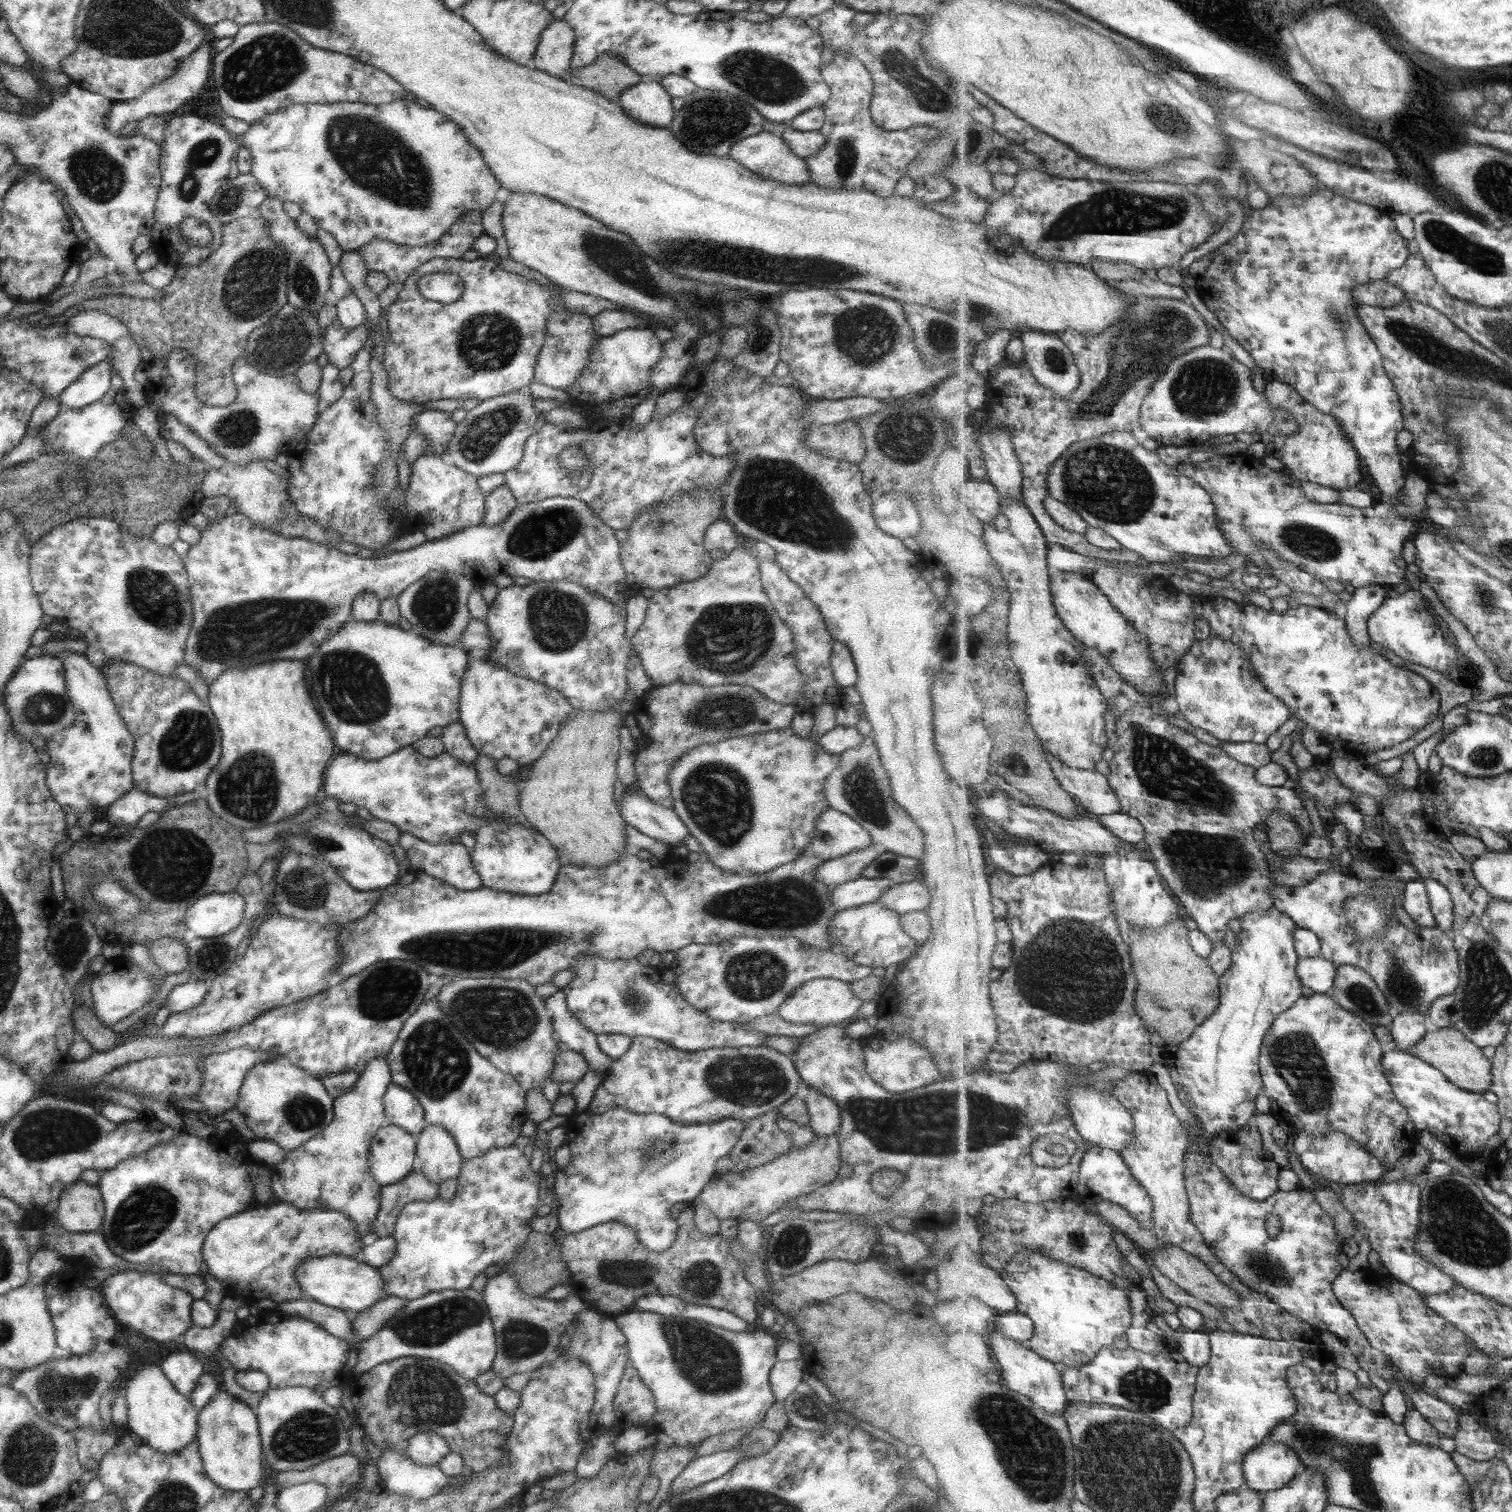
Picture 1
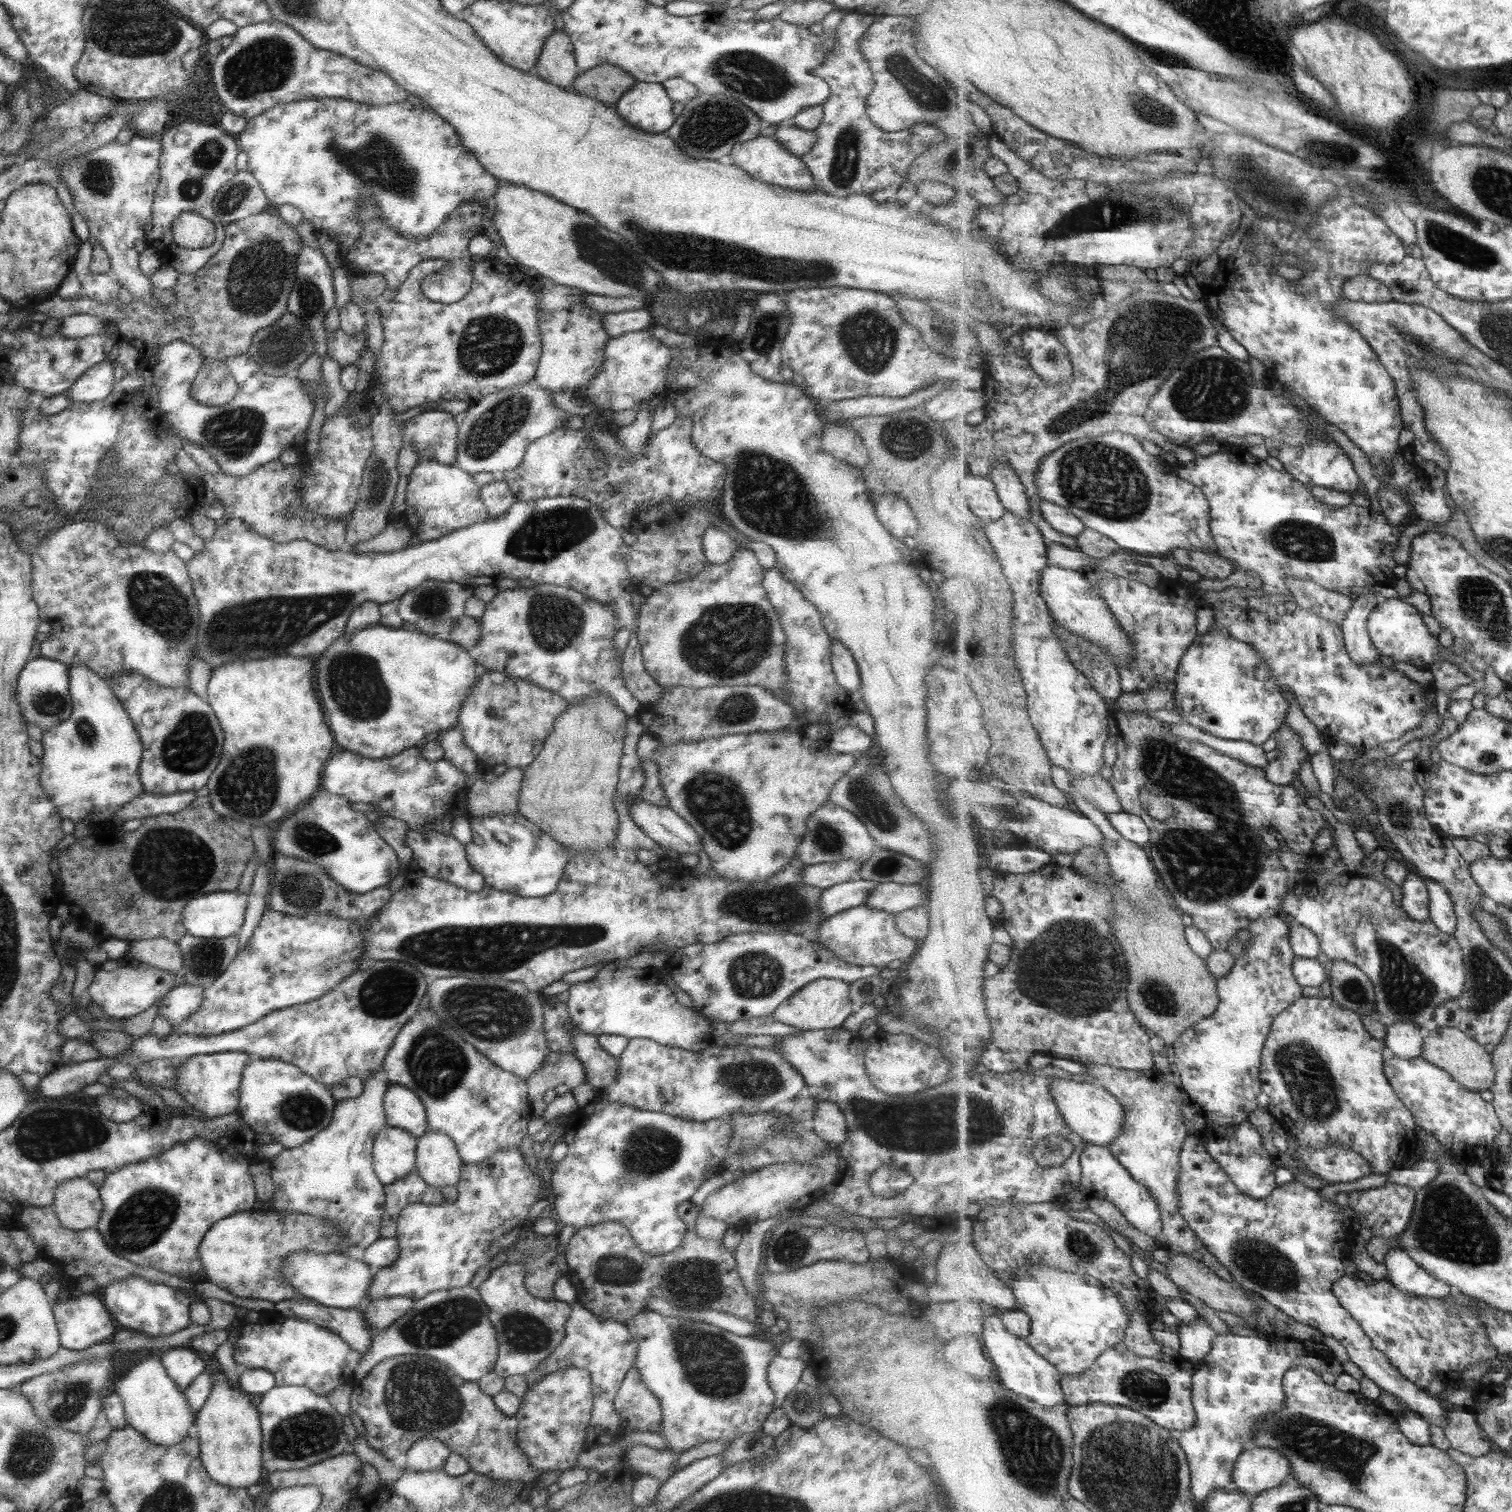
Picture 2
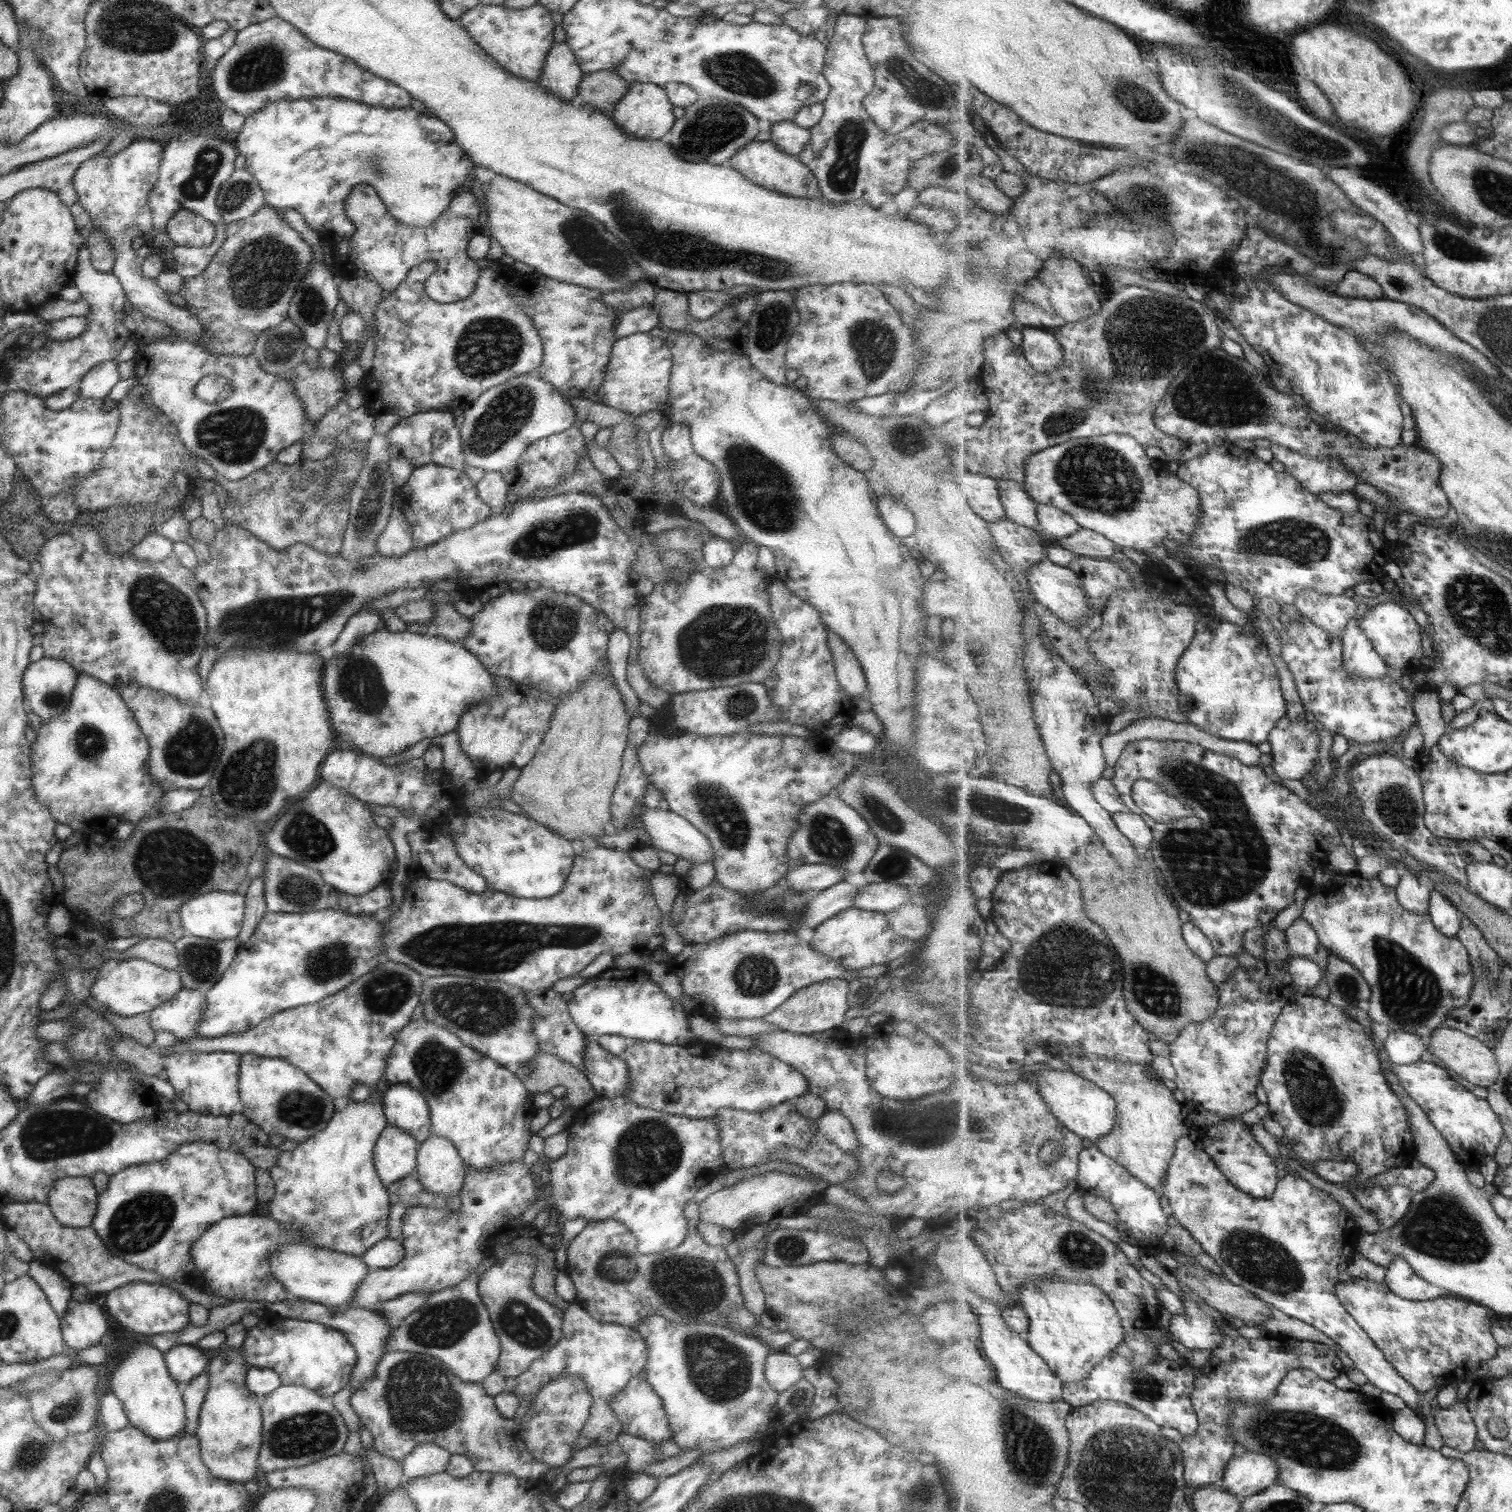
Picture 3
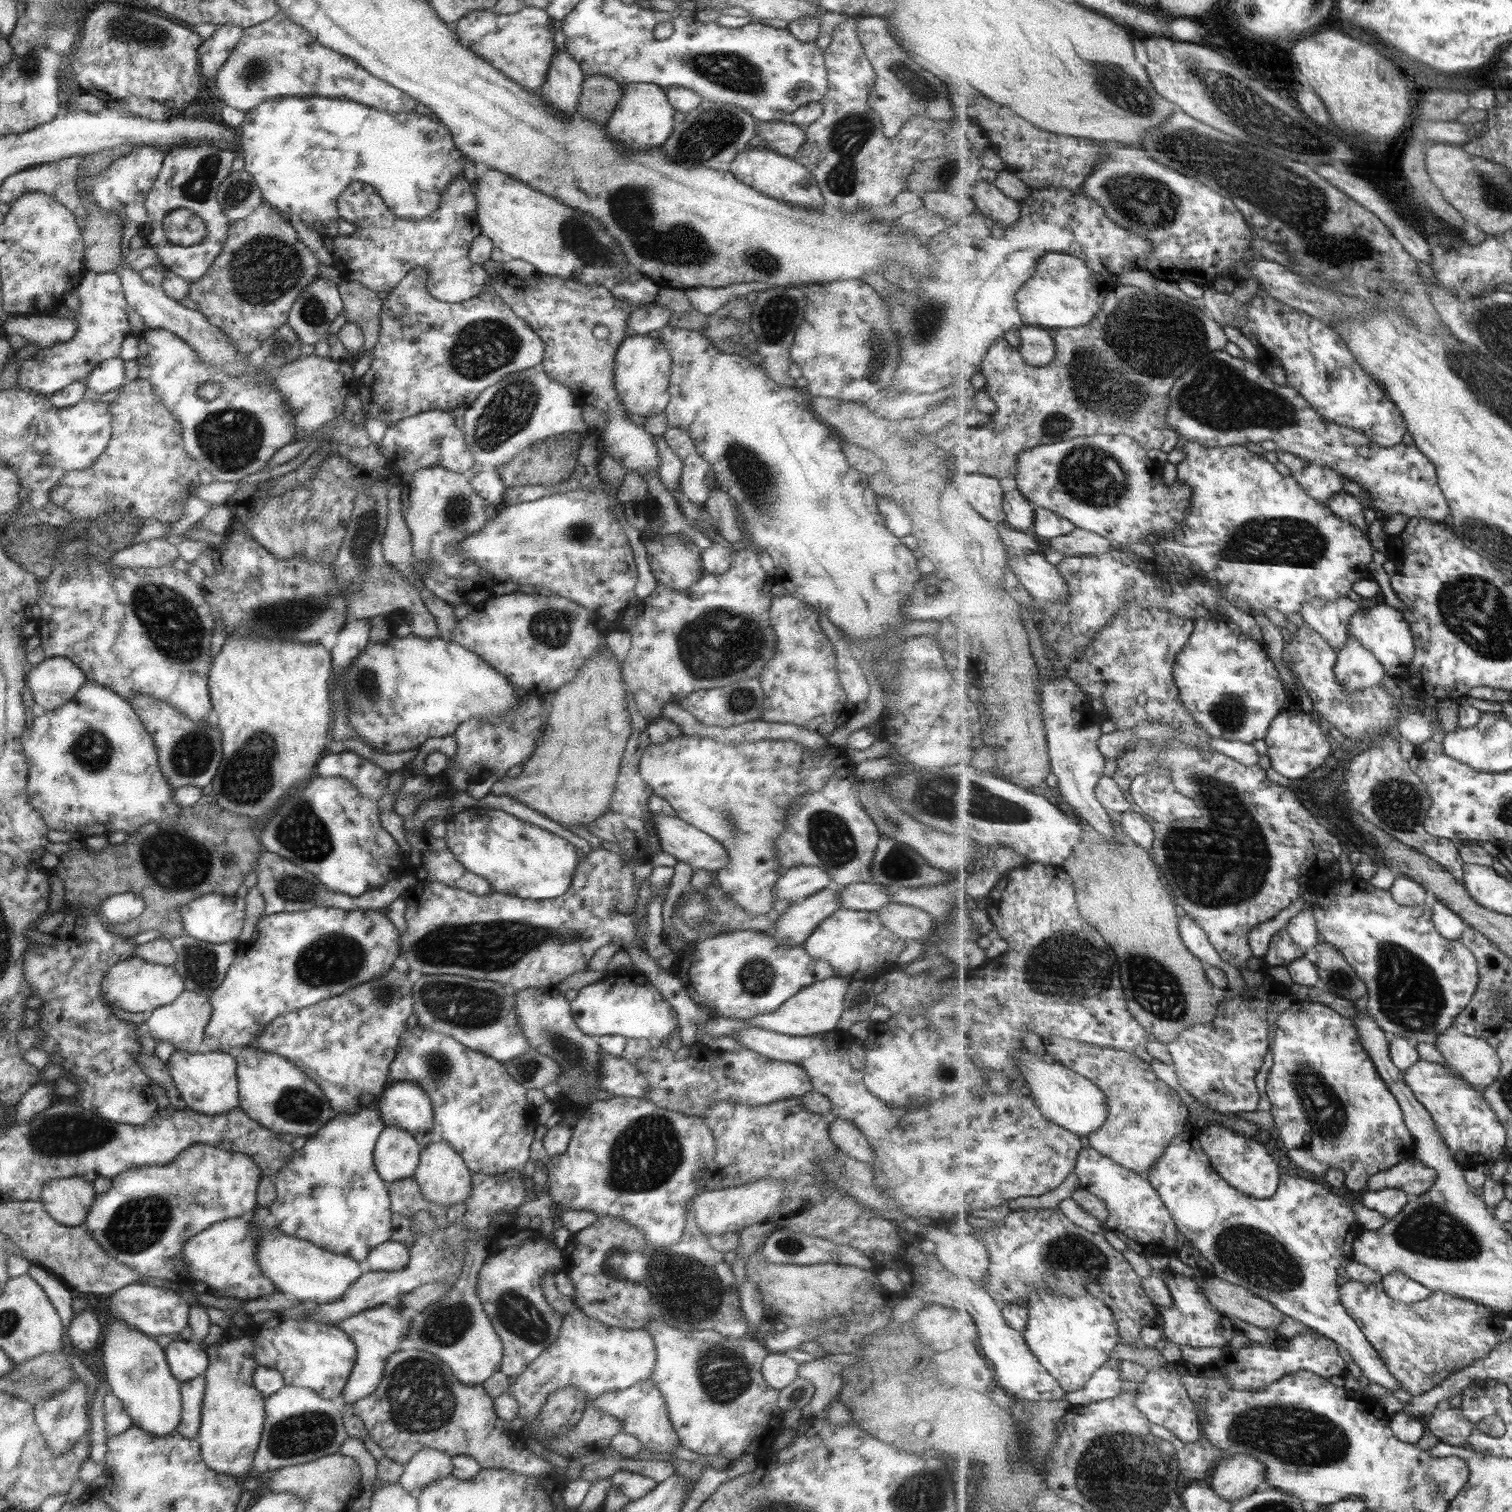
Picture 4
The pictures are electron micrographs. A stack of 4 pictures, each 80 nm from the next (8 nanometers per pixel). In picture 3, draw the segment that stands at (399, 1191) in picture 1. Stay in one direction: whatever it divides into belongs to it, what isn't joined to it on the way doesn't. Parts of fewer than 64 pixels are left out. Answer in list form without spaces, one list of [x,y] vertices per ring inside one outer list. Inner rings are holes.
[[[414,1173],[386,1186],[388,1195],[387,1239],[401,1239],[403,1215],[412,1206],[434,1207],[439,1210],[446,1206],[444,1198],[425,1192]]]

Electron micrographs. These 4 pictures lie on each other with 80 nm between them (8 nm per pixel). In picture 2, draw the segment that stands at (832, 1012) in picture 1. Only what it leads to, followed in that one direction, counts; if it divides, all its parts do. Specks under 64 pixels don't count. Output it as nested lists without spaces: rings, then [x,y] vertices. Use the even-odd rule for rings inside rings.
[[[818,979],[808,982],[786,1001],[778,1004],[770,1017],[775,1019],[775,1022],[782,1022],[799,1031],[810,1031],[839,1027],[852,1011],[848,997],[848,983],[835,979]]]

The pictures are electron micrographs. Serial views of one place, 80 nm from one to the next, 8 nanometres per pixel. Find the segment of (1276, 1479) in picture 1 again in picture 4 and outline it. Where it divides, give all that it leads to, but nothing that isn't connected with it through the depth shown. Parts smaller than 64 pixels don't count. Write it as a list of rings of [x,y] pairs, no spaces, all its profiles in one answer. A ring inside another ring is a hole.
[[[1250,1454],[1225,1456],[1214,1468],[1211,1488],[1233,1502],[1251,1496],[1261,1482],[1266,1482],[1267,1467]]]

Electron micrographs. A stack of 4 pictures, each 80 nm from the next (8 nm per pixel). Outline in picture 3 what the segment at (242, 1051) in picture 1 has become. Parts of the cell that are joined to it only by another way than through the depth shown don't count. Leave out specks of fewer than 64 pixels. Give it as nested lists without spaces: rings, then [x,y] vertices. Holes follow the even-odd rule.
[[[183,1052],[169,1054],[164,1058],[164,1073],[173,1087],[177,1099],[181,1099],[188,1111],[202,1116],[228,1116],[240,1114],[241,1103],[238,1099],[239,1055],[229,1052]]]

